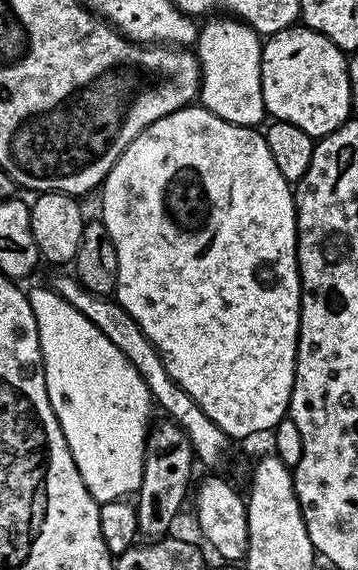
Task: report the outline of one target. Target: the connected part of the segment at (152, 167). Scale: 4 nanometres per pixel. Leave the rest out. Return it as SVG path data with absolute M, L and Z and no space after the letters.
M191 104L148 124L124 148L114 167L108 172L100 187L102 194L102 221L116 244L119 272L113 293L127 312L140 324L144 336L160 352L168 376L204 408L208 417L232 440L250 438L253 434L273 431L287 417L290 397L294 387L294 365L298 351L298 325L302 307L302 281L298 271L298 214L294 210L294 190L291 183L280 176L280 168L272 161L265 137L257 129L237 126L228 120L220 120L212 111L201 104Z

